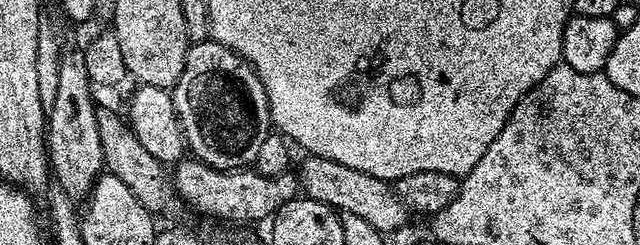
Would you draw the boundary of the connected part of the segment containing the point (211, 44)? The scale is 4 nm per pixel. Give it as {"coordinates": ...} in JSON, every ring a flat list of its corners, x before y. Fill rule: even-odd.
{"coordinates":[[211,37,203,43,192,43,184,58,182,73,170,94,187,150,195,158,219,171,234,171,255,164,258,149,270,133,272,118,268,112,266,89,256,76,256,71,241,55,235,55,229,47]]}

